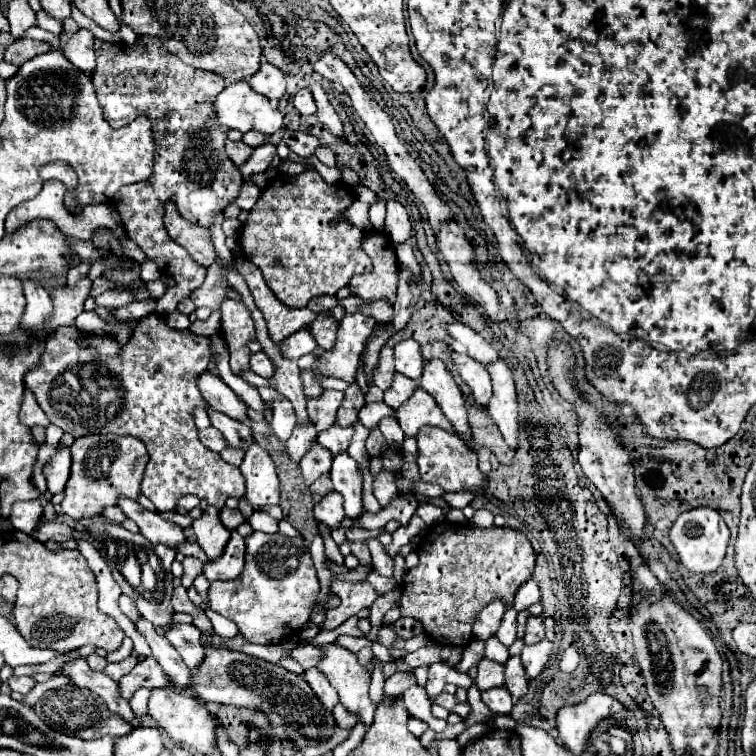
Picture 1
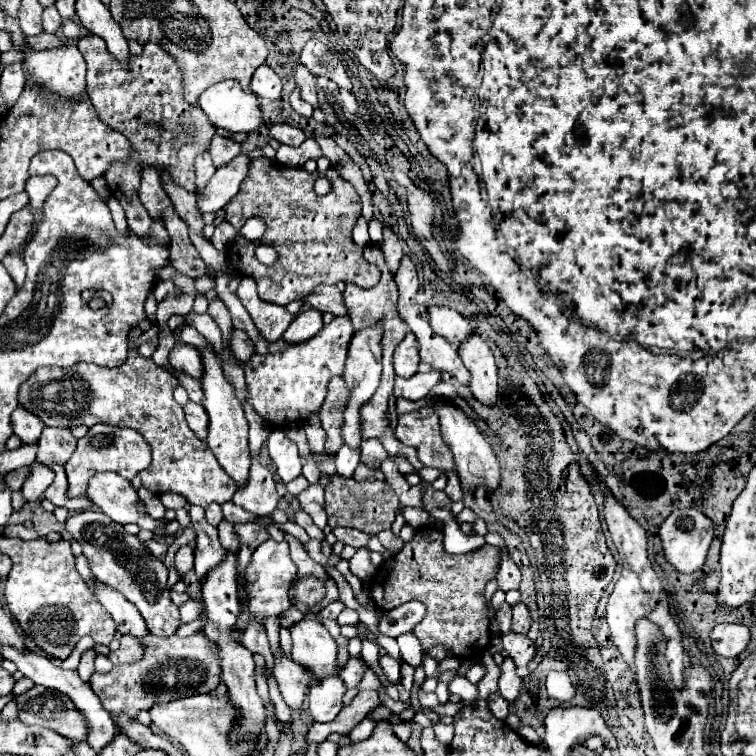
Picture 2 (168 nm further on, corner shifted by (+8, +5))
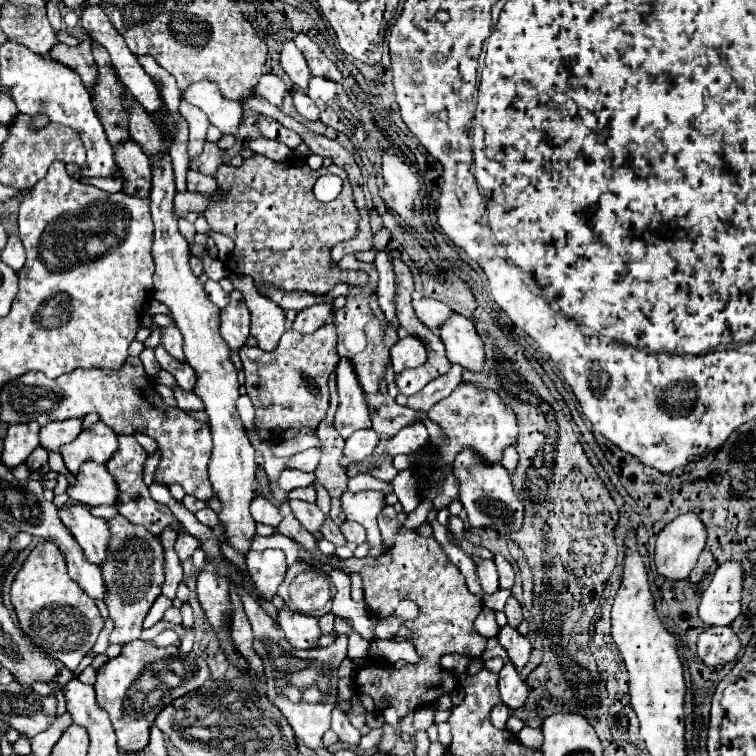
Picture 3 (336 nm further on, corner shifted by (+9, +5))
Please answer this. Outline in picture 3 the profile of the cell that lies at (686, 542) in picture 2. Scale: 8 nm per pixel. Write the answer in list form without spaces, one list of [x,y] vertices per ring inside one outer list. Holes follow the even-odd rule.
[[[689,512],[689,514],[677,516],[657,536],[655,560],[653,560],[655,568],[657,568],[657,576],[665,576],[667,580],[685,580],[689,576],[689,572],[695,568],[697,556],[705,548],[705,540],[707,540],[707,532],[697,514]]]

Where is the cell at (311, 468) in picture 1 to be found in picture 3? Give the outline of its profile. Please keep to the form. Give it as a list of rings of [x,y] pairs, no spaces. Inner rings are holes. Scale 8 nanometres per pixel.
[[[307,486],[307,488],[297,488],[297,492],[291,492],[289,498],[299,498],[305,502],[315,502],[317,494],[315,494],[315,486]]]

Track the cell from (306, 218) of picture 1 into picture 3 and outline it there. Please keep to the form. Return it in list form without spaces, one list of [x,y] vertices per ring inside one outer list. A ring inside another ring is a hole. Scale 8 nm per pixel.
[[[251,156],[243,160],[241,166],[221,164],[215,172],[215,180],[223,196],[211,202],[203,212],[203,216],[215,232],[233,238],[235,250],[231,262],[237,274],[251,276],[257,286],[267,282],[283,290],[305,290],[311,294],[325,294],[339,282],[349,282],[355,286],[367,284],[367,276],[363,276],[361,272],[343,272],[339,270],[339,266],[331,262],[331,246],[335,246],[341,240],[351,240],[357,234],[357,224],[359,224],[359,212],[353,202],[351,184],[343,168],[329,166],[321,170],[311,170],[303,158],[289,158],[289,162],[281,164],[265,156]],[[321,174],[337,174],[343,180],[341,194],[329,204],[319,202],[313,194],[313,184]]]

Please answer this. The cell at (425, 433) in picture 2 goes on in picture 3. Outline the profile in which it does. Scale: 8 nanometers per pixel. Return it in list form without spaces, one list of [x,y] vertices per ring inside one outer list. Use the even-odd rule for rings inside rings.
[[[365,394],[365,402],[369,408],[373,430],[383,436],[393,438],[401,428],[419,420],[419,416],[411,412],[411,408],[399,406],[389,394]]]

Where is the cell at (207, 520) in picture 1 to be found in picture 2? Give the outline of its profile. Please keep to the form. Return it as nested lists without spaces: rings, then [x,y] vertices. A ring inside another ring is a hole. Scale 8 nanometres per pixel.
[[[190,506],[190,520],[192,520],[192,528],[196,532],[196,548],[194,548],[194,572],[196,578],[202,580],[208,572],[208,568],[214,568],[222,558],[224,558],[224,548],[220,544],[218,538],[218,530],[216,526],[208,524],[204,520],[204,508],[200,506]]]

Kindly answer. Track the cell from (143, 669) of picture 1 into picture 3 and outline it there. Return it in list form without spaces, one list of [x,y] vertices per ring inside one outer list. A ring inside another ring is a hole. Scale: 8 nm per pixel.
[[[133,640],[123,646],[117,658],[107,660],[97,670],[95,694],[97,704],[109,714],[115,728],[119,750],[139,752],[149,744],[149,728],[153,726],[157,714],[175,698],[201,688],[209,680],[207,662],[199,656],[183,654],[175,646],[155,648],[151,642]]]

